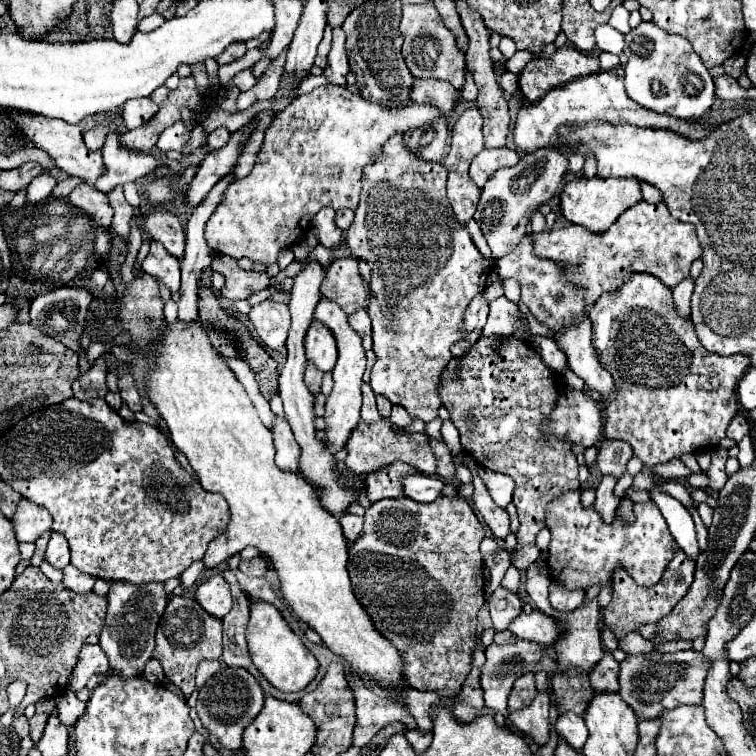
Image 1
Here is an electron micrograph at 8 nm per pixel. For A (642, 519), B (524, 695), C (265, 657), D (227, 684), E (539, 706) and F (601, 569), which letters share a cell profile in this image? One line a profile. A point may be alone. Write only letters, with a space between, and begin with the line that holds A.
A F
B
C
D
E

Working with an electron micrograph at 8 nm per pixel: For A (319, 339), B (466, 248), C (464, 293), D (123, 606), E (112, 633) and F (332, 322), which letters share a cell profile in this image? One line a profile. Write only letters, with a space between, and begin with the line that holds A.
A
B C
D E
F

